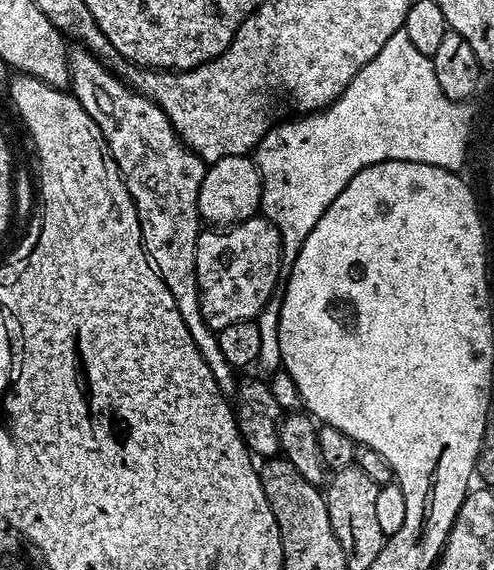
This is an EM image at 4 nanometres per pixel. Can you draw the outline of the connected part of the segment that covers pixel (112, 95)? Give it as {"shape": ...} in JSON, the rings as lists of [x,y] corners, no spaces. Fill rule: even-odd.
{"shape":[[[75,48],[68,53],[67,63],[71,69],[71,81],[69,83],[70,93],[75,95],[75,99],[81,104],[81,108],[85,108],[85,112],[89,112],[89,116],[97,124],[97,128],[101,128],[101,136],[107,141],[107,150],[111,154],[111,161],[117,164],[117,168],[123,177],[125,188],[129,192],[129,196],[135,205],[137,212],[137,220],[141,228],[141,236],[143,237],[143,250],[147,253],[147,258],[151,265],[158,270],[161,280],[165,284],[165,288],[169,288],[169,292],[173,296],[173,300],[177,304],[177,312],[181,312],[181,320],[185,320],[185,328],[189,328],[189,336],[193,336],[193,344],[197,344],[197,348],[201,352],[201,356],[205,360],[205,364],[209,364],[209,372],[213,372],[213,380],[217,380],[219,385],[219,393],[224,396],[231,396],[235,393],[237,385],[237,370],[236,367],[229,364],[229,360],[225,360],[225,356],[221,352],[221,344],[219,343],[219,335],[216,331],[209,328],[209,324],[205,324],[205,316],[201,316],[201,300],[199,299],[199,285],[197,284],[197,240],[201,233],[201,219],[199,209],[197,208],[197,196],[201,192],[201,180],[205,180],[205,172],[207,171],[208,163],[188,148],[183,141],[177,136],[177,132],[173,128],[173,124],[169,124],[169,116],[165,116],[165,112],[151,98],[145,97],[139,91],[134,90],[132,86],[127,85],[118,74],[107,69],[104,63],[100,62],[90,50]]]}

